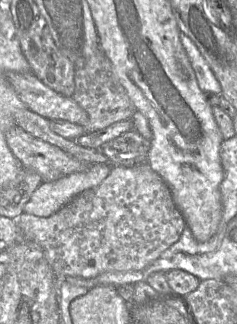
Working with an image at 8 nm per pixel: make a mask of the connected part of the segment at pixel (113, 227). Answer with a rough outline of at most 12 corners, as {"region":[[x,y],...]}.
{"region":[[146,161],[16,218],[60,281],[141,271],[187,226]]}

